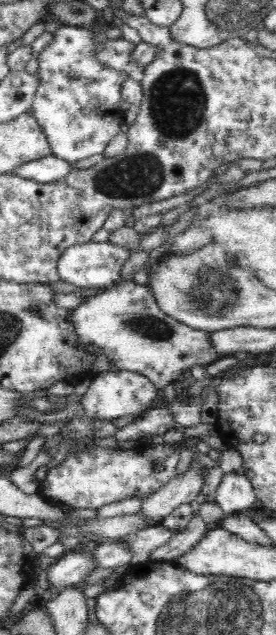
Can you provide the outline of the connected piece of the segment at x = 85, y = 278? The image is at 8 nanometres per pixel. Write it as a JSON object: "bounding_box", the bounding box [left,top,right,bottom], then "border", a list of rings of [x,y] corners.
{"bounding_box":[56,242,131,288],"border":[[[88,242],[76,246],[70,246],[62,252],[62,256],[56,262],[58,277],[62,281],[79,288],[107,288],[118,283],[122,276],[122,266],[130,258],[131,251],[107,242]]]}

